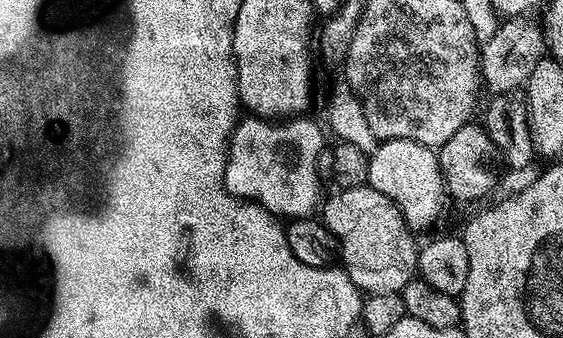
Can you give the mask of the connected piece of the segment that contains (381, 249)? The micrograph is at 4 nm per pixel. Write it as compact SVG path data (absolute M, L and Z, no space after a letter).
M368 185L341 189L337 193L328 202L326 200L323 203L324 216L322 215L322 220L339 241L338 250L340 255L342 254L344 271L354 282L356 288L367 295L400 293L412 279L415 279L419 271L417 266L418 240L415 240L415 233L405 222L400 208L381 191L374 190Z

